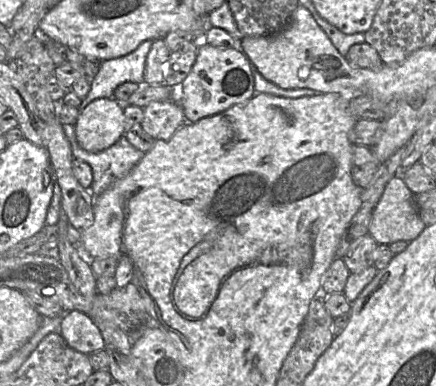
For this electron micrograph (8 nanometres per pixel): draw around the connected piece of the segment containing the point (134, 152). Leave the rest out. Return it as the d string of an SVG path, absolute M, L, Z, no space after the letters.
M63 124L63 130L74 158L88 163L92 168L93 181L89 191L93 197L98 197L116 181L124 178L145 155L133 147L125 135L103 151L88 152L79 146L74 125Z

